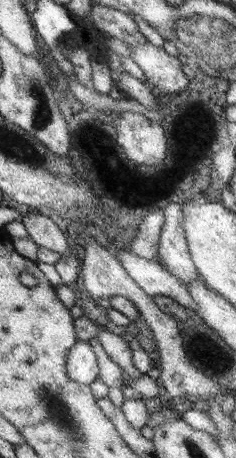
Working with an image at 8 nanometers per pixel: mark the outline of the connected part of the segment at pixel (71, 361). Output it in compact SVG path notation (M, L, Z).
M79 339L68 351L66 367L67 373L73 381L85 385L93 383L100 372L91 344Z

